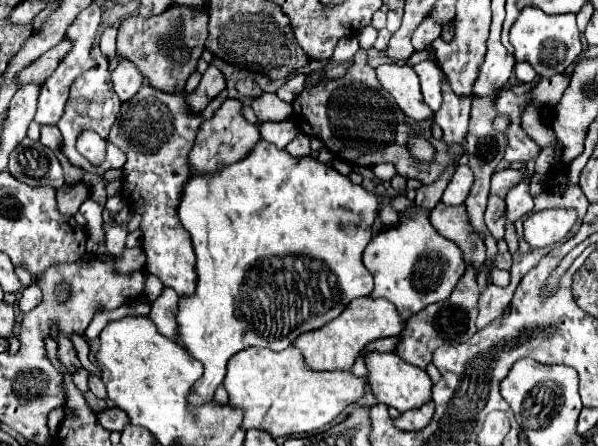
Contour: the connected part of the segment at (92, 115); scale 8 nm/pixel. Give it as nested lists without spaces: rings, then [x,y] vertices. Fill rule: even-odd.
[[[93,45],[91,57],[97,61],[97,67],[85,71],[81,77],[75,79],[75,83],[71,85],[71,93],[69,93],[69,101],[67,101],[65,113],[63,113],[61,121],[57,123],[57,127],[59,127],[61,135],[63,135],[63,147],[61,147],[61,151],[67,155],[67,159],[69,159],[75,167],[81,167],[81,169],[85,169],[85,171],[93,171],[93,173],[103,175],[103,173],[109,171],[109,169],[121,169],[121,167],[125,165],[125,153],[123,153],[121,149],[117,149],[115,145],[109,145],[109,147],[107,147],[107,159],[105,159],[99,167],[93,167],[93,165],[89,165],[87,159],[83,159],[83,157],[77,153],[75,143],[77,143],[77,137],[79,137],[83,131],[95,131],[95,133],[99,133],[103,139],[107,139],[109,129],[113,127],[113,123],[115,123],[117,117],[119,117],[121,101],[119,101],[117,93],[113,91],[109,61],[107,61],[107,57],[101,53],[99,45]]]

